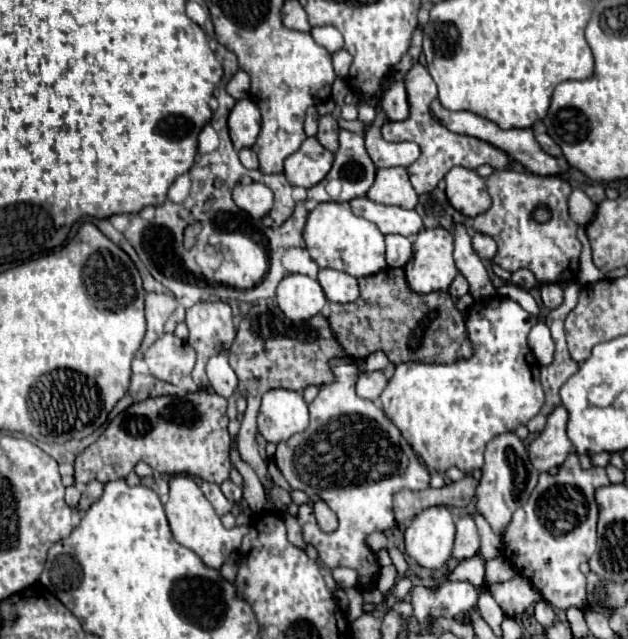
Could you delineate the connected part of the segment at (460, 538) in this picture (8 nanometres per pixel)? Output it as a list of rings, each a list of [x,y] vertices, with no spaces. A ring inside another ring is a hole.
[[[469,515],[461,517],[455,525],[457,525],[457,535],[455,535],[453,559],[469,559],[479,551],[477,527]]]

